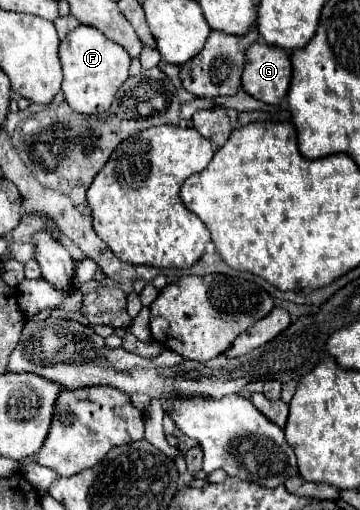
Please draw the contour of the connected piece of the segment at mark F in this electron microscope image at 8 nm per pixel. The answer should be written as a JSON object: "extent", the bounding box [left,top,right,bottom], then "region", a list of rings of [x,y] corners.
{"extent":[60,26,130,114],"region":[[[78,26],[60,42],[60,62],[64,70],[62,92],[70,108],[80,114],[106,112],[112,106],[120,86],[126,82],[130,68],[128,52],[92,26]]]}

